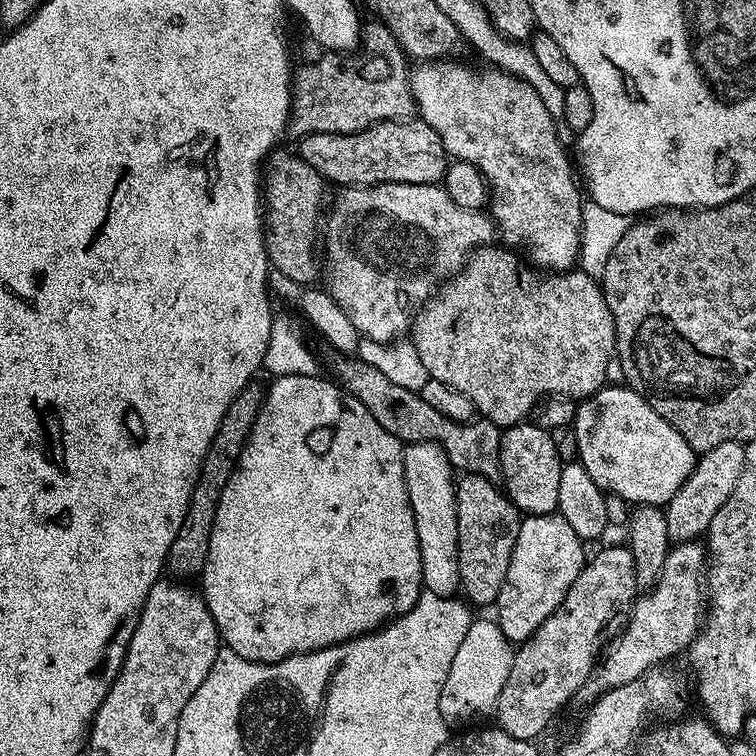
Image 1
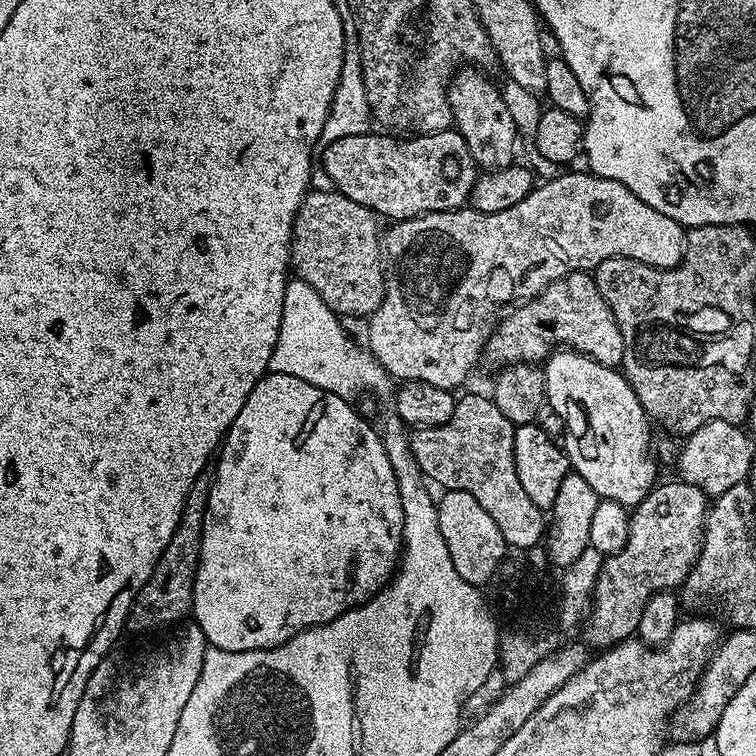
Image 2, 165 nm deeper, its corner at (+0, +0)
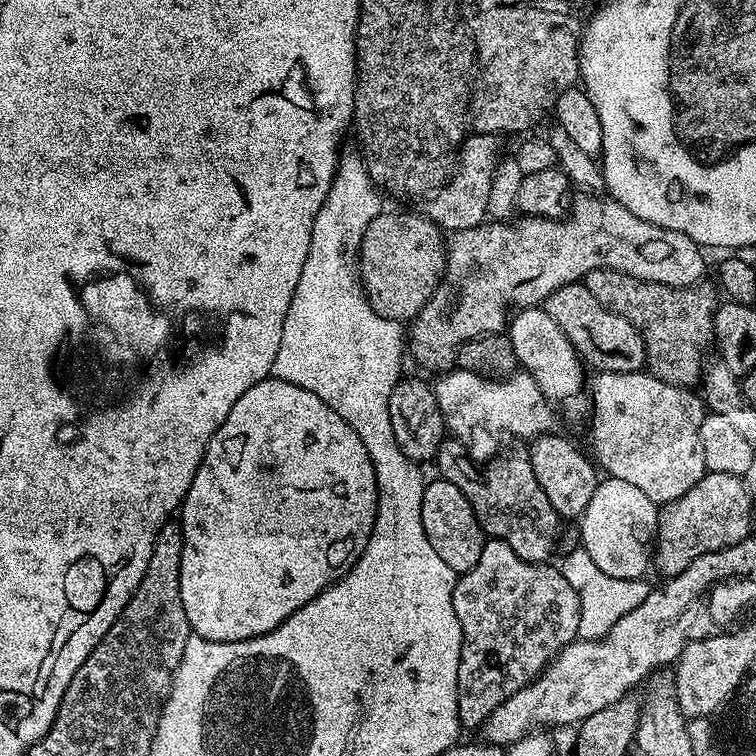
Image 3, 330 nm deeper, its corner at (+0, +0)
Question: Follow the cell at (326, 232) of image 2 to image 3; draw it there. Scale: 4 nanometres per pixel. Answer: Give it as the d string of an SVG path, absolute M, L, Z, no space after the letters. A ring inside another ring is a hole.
M381 211L380 215L374 218L374 222L368 224L366 234L360 239L358 245L360 284L364 287L368 304L387 320L412 321L422 310L422 306L426 306L426 302L436 292L437 286L443 279L447 260L443 231L429 216L416 212Z

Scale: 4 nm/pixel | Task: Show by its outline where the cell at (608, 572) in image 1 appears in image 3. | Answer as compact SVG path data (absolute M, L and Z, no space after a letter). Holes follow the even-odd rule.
M705 471L700 481L690 486L682 498L676 498L659 509L654 568L661 572L661 577L671 578L686 570L694 558L702 558L702 554L711 552L723 552L753 535L752 504L754 497L748 493L748 485L741 477Z

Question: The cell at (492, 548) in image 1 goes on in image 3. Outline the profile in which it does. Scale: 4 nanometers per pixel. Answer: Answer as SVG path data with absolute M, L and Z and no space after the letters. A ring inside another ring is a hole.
M443 478L429 479L424 485L422 494L422 530L426 530L426 538L430 546L458 574L469 572L482 558L482 546L486 539L486 533L480 527L478 518L472 509L472 503L454 486L454 482Z

